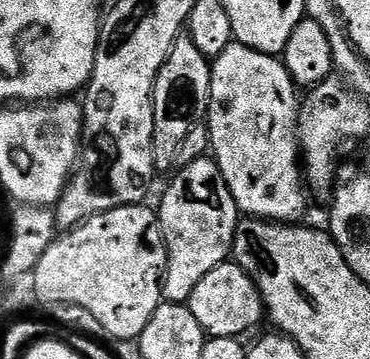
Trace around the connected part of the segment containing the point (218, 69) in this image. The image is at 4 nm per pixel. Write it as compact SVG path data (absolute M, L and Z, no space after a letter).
M236 42L229 44L223 54L215 57L211 67L213 73L207 113L209 147L212 159L217 161L235 198L238 213L288 225L300 221L297 219L305 212L306 193L303 191L303 164L299 159L297 143L299 89L291 74L278 57L256 52Z

